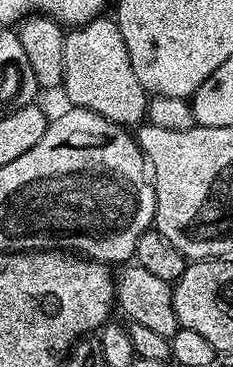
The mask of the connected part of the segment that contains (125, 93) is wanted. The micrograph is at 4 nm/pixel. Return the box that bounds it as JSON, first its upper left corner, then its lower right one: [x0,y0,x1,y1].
[62,16,150,128]

